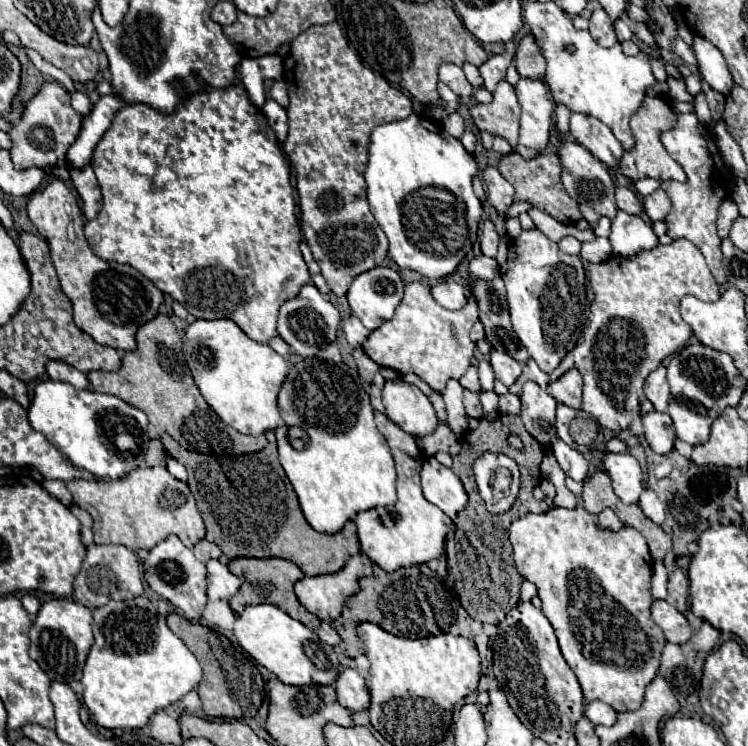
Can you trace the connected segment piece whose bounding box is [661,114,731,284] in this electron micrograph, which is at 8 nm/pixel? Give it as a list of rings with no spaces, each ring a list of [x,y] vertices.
[[[679,114],[677,116],[677,126],[669,132],[663,134],[663,144],[667,152],[673,156],[675,162],[679,162],[687,174],[687,182],[681,184],[677,180],[665,180],[661,182],[661,188],[669,194],[673,208],[665,218],[667,224],[667,234],[677,240],[685,238],[693,242],[701,254],[707,260],[707,266],[711,274],[715,276],[717,284],[725,284],[725,272],[721,266],[721,240],[715,232],[715,220],[717,220],[717,210],[721,202],[727,198],[731,190],[731,176],[729,170],[725,168],[725,162],[719,154],[719,148],[715,140],[711,138],[709,128],[699,124],[695,114]]]

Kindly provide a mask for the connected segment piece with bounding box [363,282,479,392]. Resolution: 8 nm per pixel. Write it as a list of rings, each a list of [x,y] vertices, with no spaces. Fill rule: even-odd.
[[[411,282],[405,286],[405,296],[397,306],[395,316],[369,334],[363,350],[379,366],[393,368],[399,374],[417,374],[435,392],[443,392],[449,378],[461,378],[471,366],[475,344],[471,342],[469,332],[477,318],[477,300],[475,304],[465,304],[461,310],[447,310],[435,302],[429,287],[421,282]]]

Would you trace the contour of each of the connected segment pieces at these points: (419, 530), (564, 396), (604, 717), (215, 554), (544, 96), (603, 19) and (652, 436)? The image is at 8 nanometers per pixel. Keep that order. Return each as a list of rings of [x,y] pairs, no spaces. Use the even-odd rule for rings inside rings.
[[[375,412],[377,430],[385,436],[393,460],[397,464],[397,504],[391,508],[391,514],[385,507],[377,507],[367,512],[359,512],[355,518],[359,530],[361,552],[367,554],[375,564],[379,564],[385,572],[395,572],[401,566],[425,564],[433,558],[439,558],[445,552],[445,536],[453,528],[451,518],[439,510],[435,504],[425,500],[421,492],[419,472],[421,472],[421,450],[417,446],[415,436],[403,432],[397,424],[393,424],[387,416]]]
[[[571,368],[561,378],[551,382],[547,386],[547,392],[561,404],[579,408],[581,406],[581,390],[583,390],[583,378],[577,368]]]
[[[591,702],[585,706],[585,716],[593,722],[593,724],[603,724],[603,726],[611,726],[617,720],[617,712],[611,706],[605,706],[605,702]]]
[[[201,540],[197,546],[195,546],[195,556],[203,562],[203,564],[207,564],[209,560],[217,560],[219,556],[221,556],[221,550],[215,546],[215,544],[211,544],[211,542],[207,542],[207,540]]]
[[[521,78],[515,90],[521,102],[521,132],[516,151],[523,158],[533,158],[549,142],[555,102],[543,80]]]
[[[599,8],[591,14],[589,32],[593,34],[593,38],[597,40],[599,46],[613,46],[613,42],[617,42],[615,30],[613,30],[613,20],[605,14],[603,8]]]
[[[657,410],[643,414],[643,428],[645,428],[647,442],[653,452],[669,454],[673,450],[677,436],[673,430],[673,422],[667,414],[657,412]]]

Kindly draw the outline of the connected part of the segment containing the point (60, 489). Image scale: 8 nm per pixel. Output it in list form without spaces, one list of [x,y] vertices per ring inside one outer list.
[[[43,482],[43,488],[45,488],[53,498],[57,498],[59,502],[63,502],[65,506],[73,504],[73,500],[69,498],[69,490],[65,488],[65,482]]]

